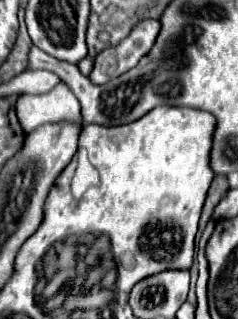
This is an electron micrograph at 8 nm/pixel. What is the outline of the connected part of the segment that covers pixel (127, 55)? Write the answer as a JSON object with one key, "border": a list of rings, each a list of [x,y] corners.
{"border":[[[158,20],[138,22],[132,28],[130,36],[126,36],[120,44],[112,46],[112,48],[104,48],[96,56],[94,68],[88,74],[90,82],[92,84],[106,84],[108,80],[134,68],[138,64],[138,60],[152,48],[158,32],[160,32]]]}

